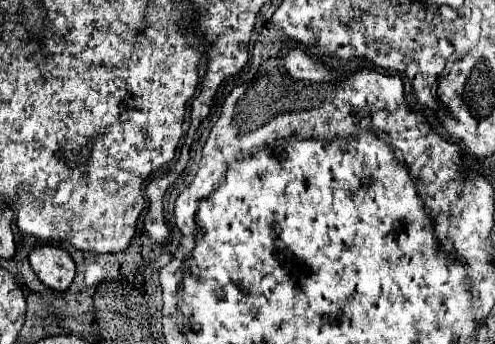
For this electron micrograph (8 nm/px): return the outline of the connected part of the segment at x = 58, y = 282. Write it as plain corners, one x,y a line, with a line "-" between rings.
36,246
30,254
28,254
30,266
36,272
36,276
50,286
52,290
68,290
68,286
74,280
74,272
76,272
76,264
70,256
68,250
60,248
60,246

